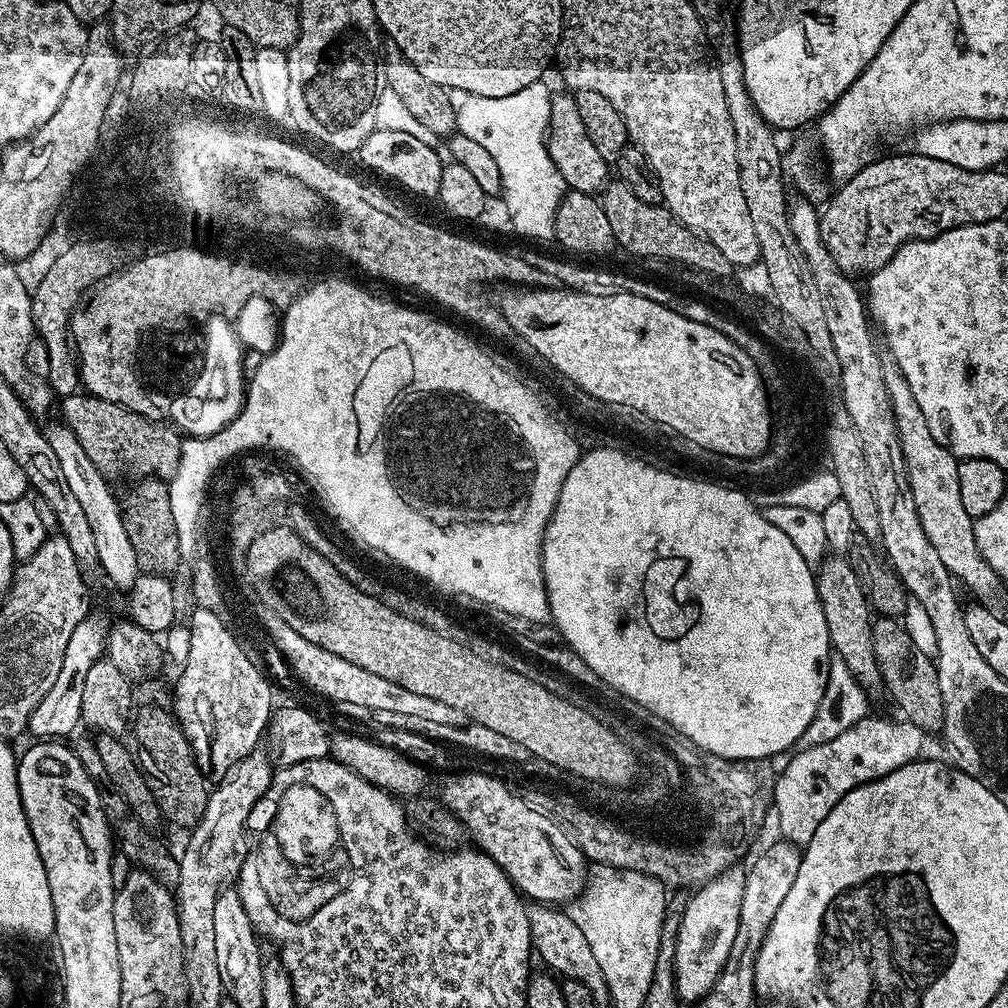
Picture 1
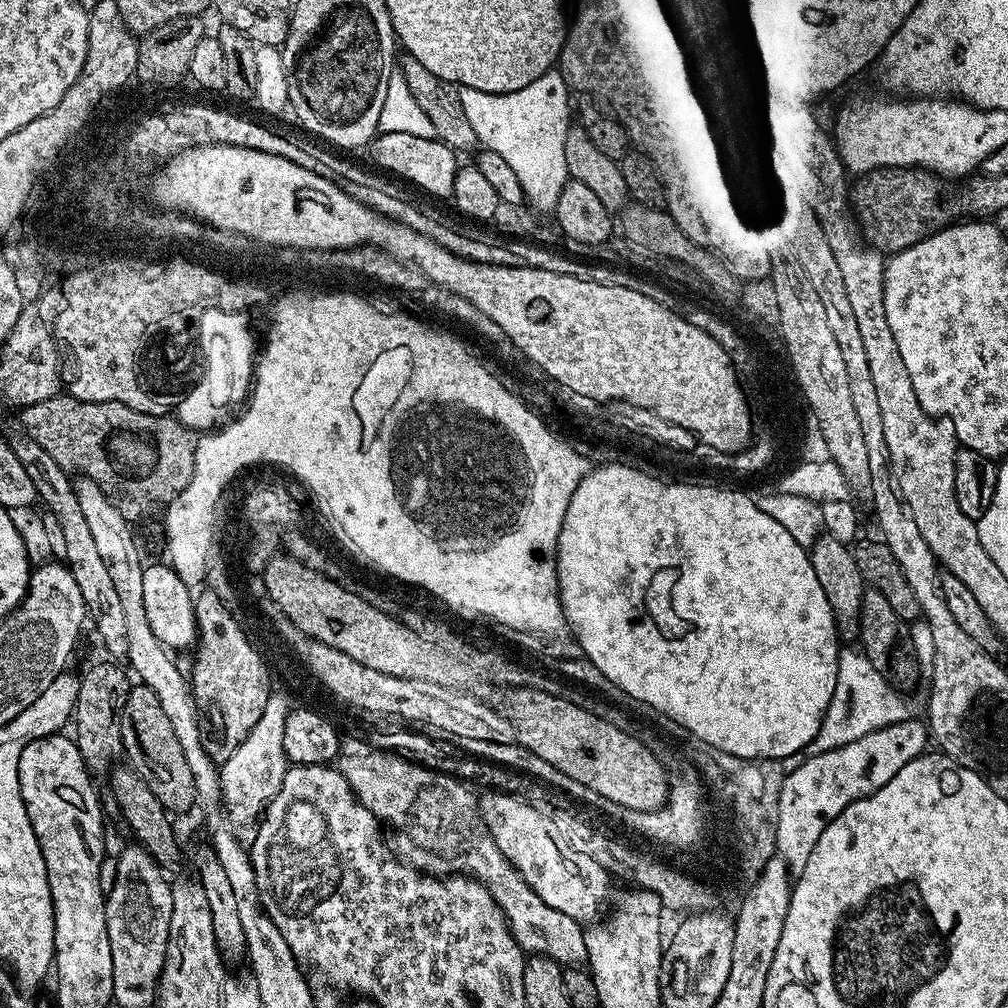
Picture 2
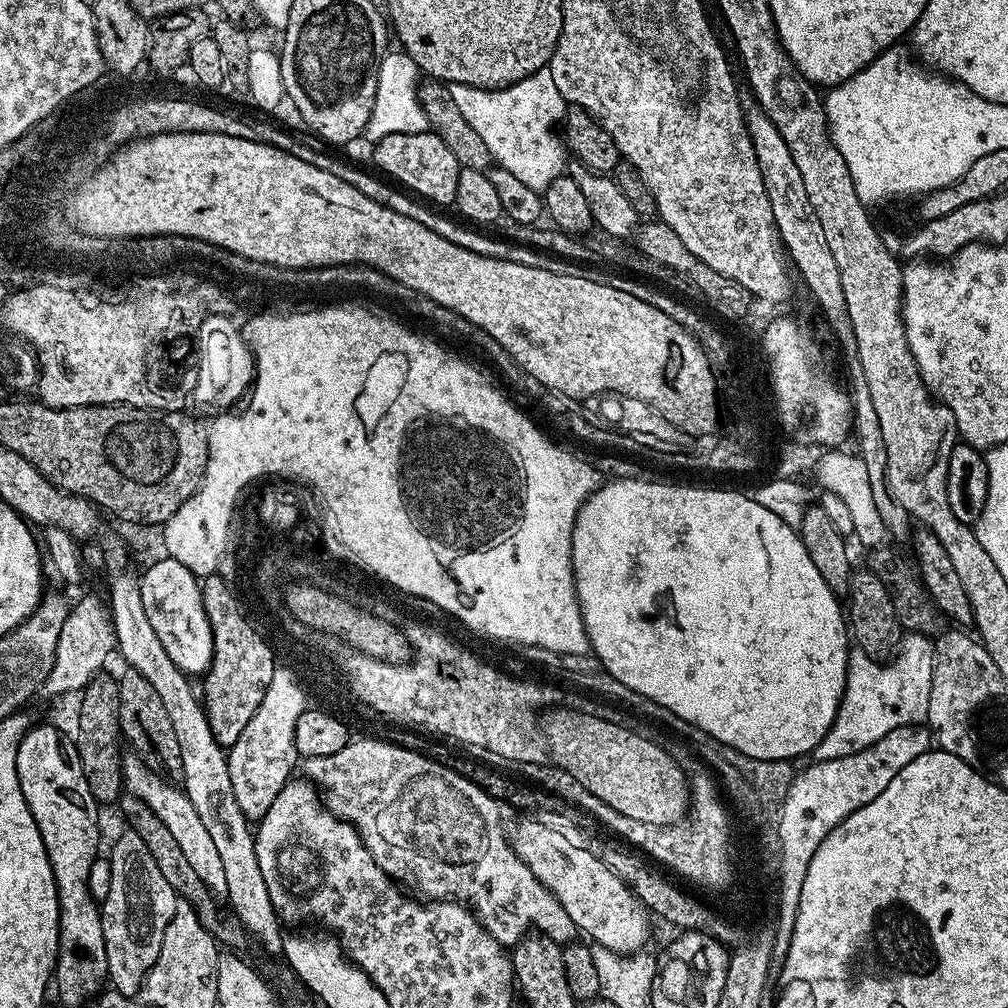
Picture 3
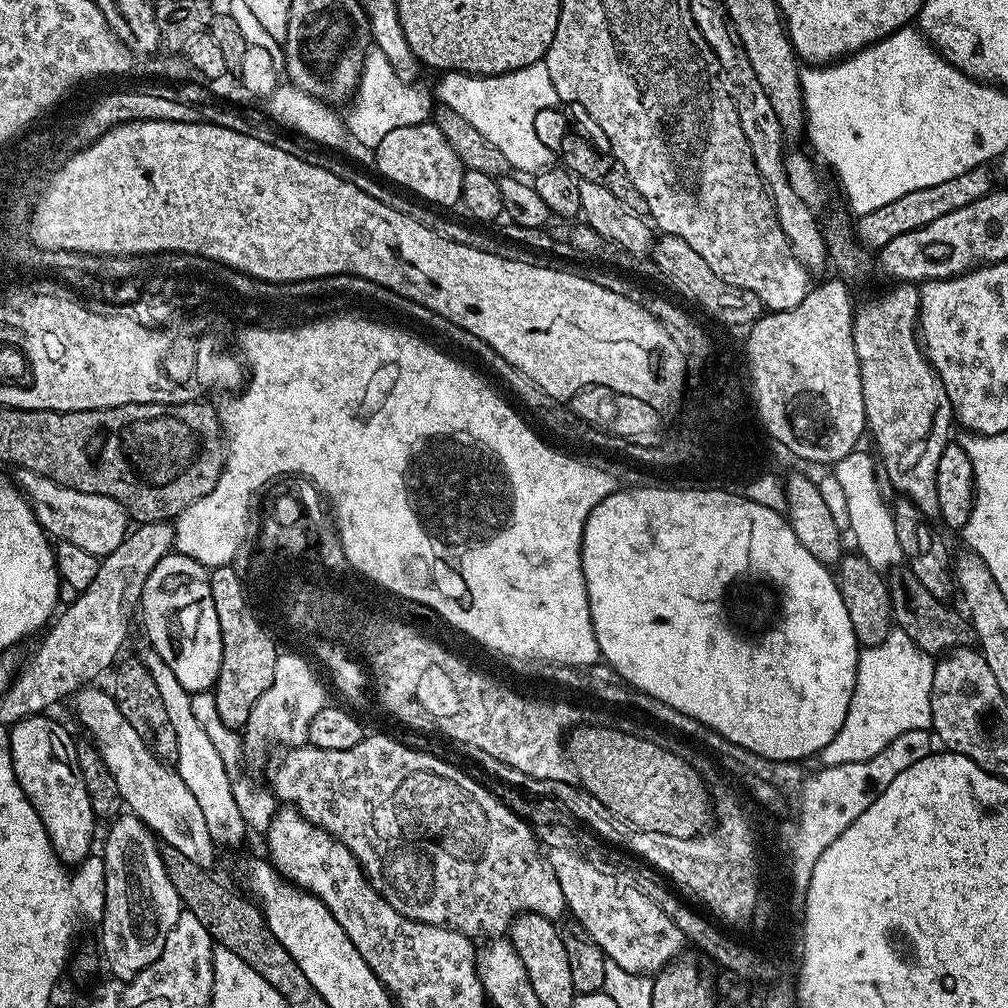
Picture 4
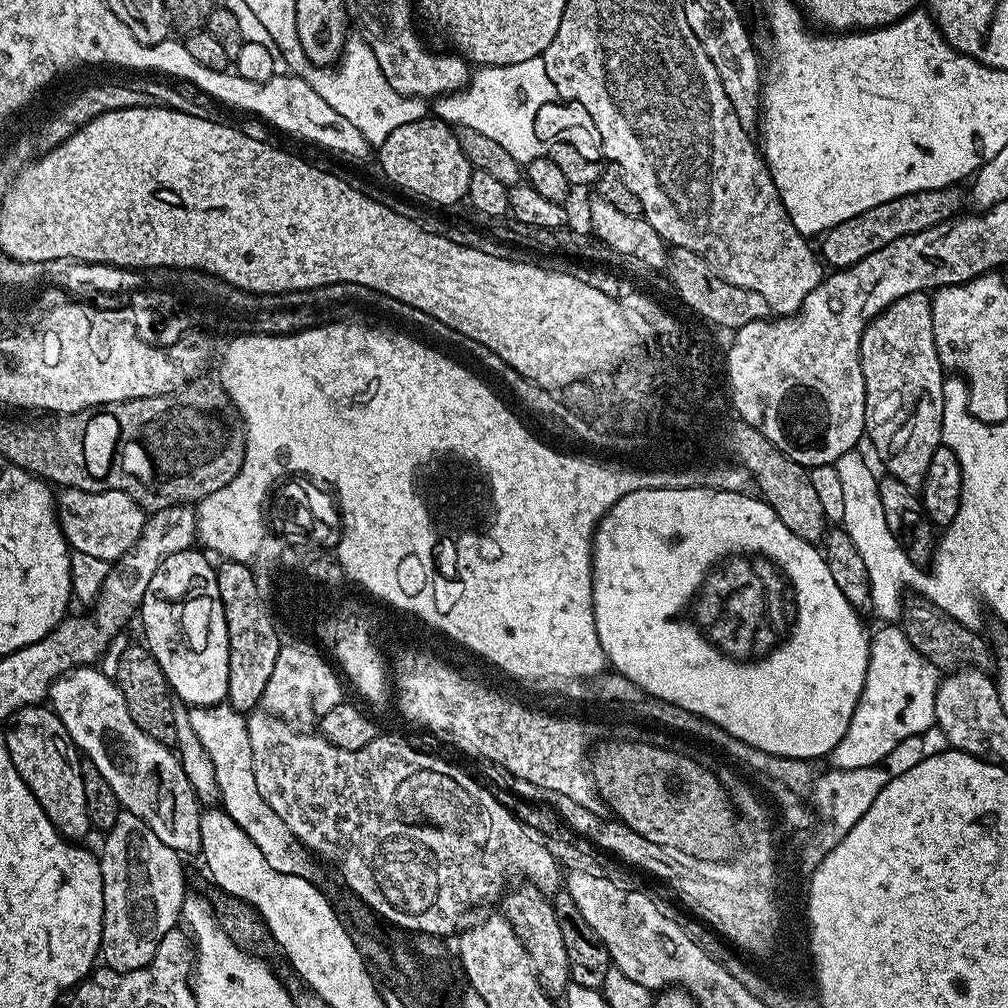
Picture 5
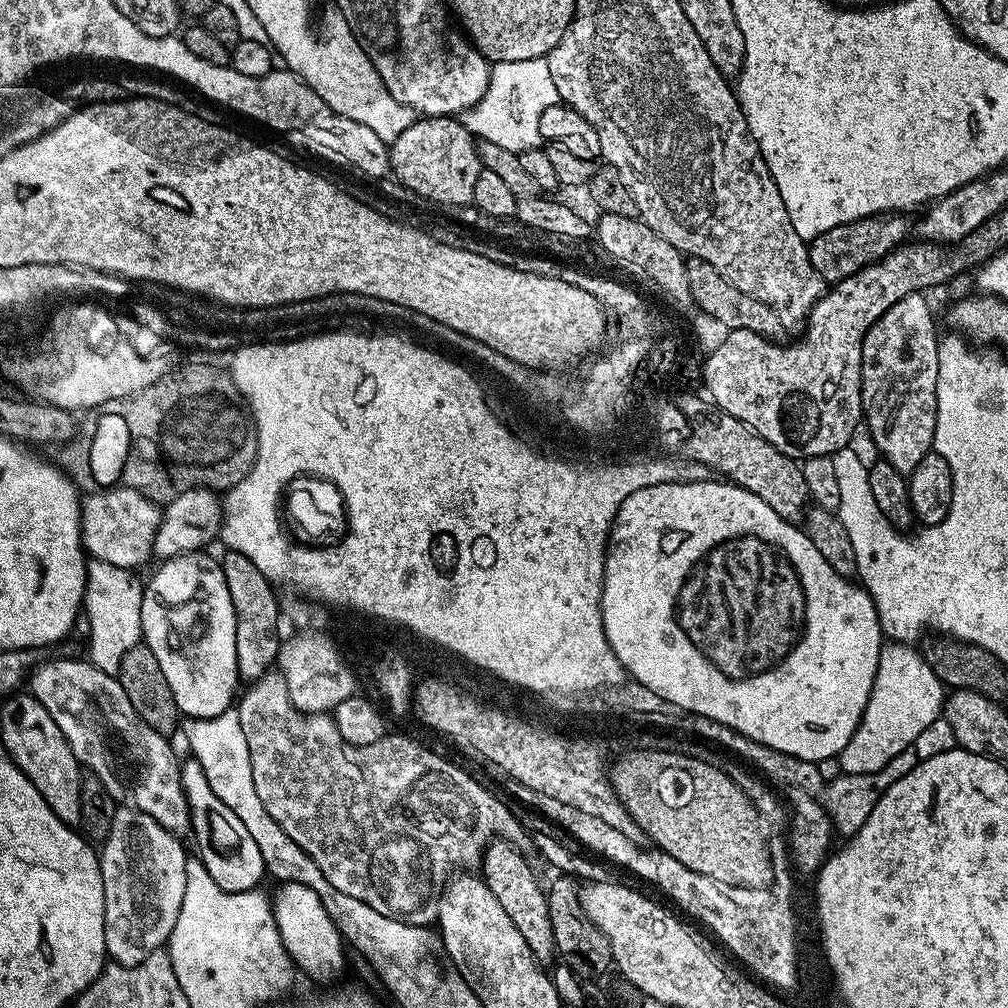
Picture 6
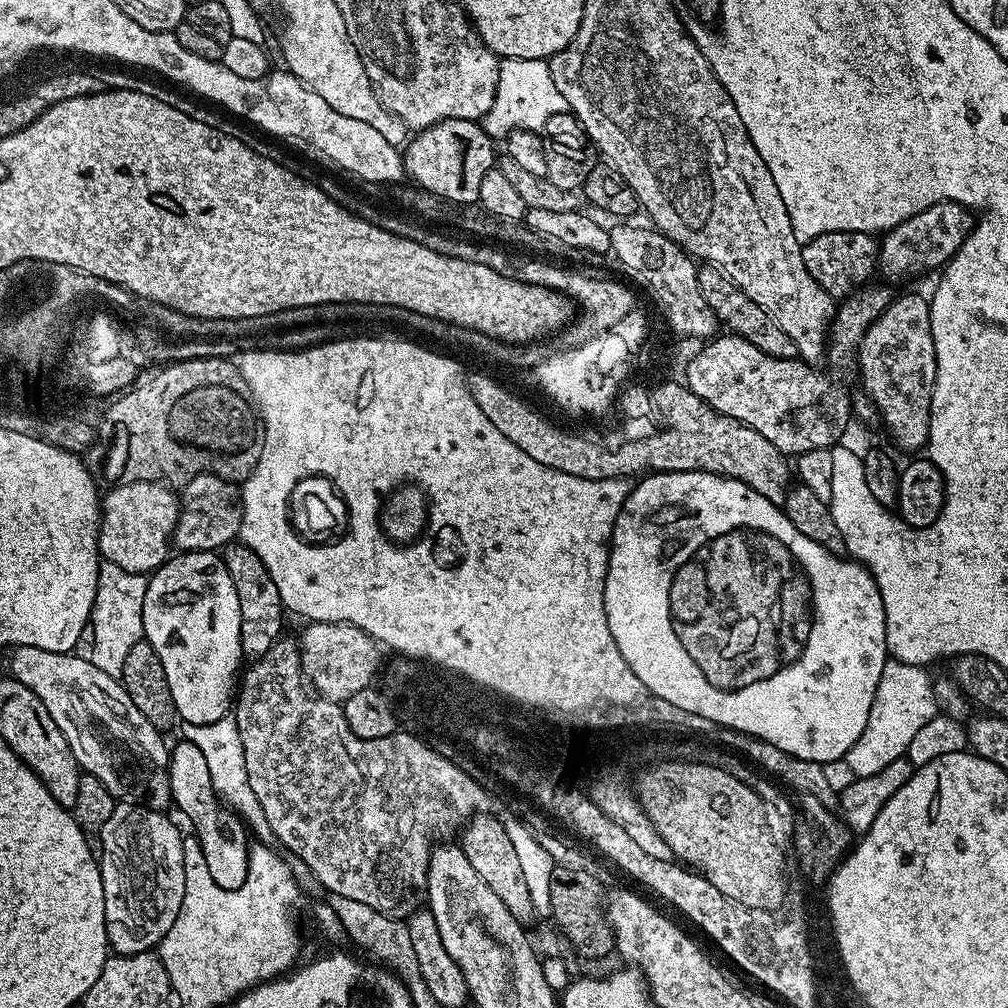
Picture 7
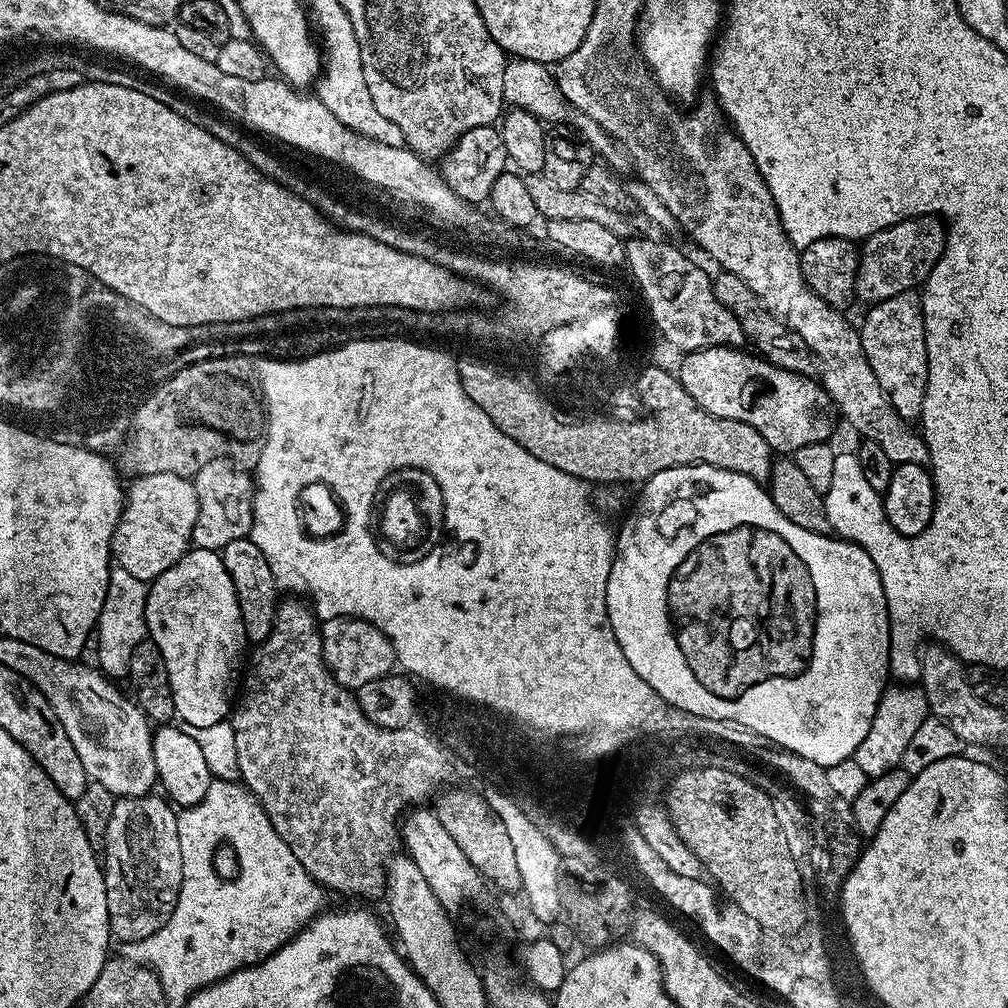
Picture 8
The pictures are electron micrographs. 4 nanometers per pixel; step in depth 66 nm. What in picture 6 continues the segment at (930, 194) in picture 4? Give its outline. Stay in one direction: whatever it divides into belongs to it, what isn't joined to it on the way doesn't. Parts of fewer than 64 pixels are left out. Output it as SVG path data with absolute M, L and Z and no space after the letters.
M877 214L867 216L854 222L846 222L842 226L834 226L834 230L826 230L818 234L808 244L810 266L829 285L834 285L842 278L850 278L858 270L868 264L878 262L893 248L899 248L910 234L910 220L904 214Z

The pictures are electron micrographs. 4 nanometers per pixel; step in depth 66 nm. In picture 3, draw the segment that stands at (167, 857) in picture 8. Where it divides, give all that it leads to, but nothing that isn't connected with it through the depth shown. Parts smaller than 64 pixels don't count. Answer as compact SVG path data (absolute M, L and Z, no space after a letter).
M125 830L112 848L112 857L106 860L110 870L110 886L102 897L100 917L102 938L106 938L106 962L111 987L124 996L133 996L144 983L162 950L166 926L178 903L176 891L162 878L158 862L150 858L146 842L138 834Z

